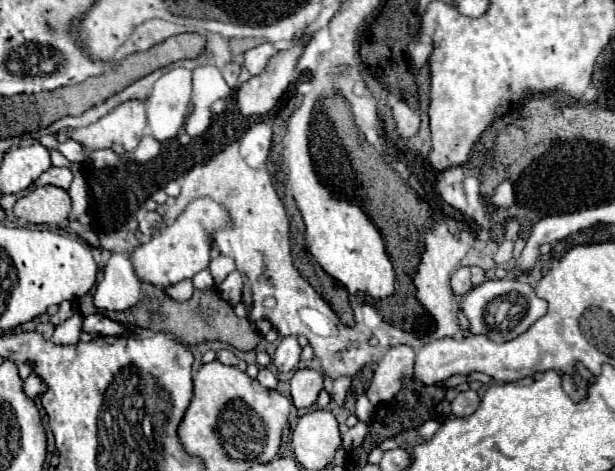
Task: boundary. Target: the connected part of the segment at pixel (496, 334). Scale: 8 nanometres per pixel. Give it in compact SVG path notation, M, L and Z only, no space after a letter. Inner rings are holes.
M491 279L473 287L463 299L463 313L469 319L473 335L485 335L495 343L505 343L525 333L539 317L547 313L547 301L539 299L533 287L521 279Z

